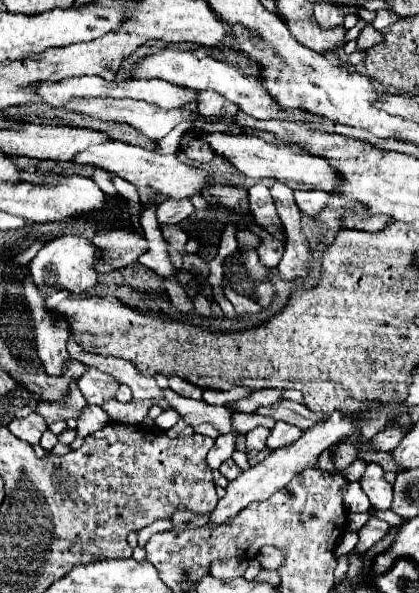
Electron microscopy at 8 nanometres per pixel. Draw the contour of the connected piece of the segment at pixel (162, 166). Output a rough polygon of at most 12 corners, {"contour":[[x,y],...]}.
{"contour":[[119,141],[71,161],[165,197],[199,195],[205,169]]}

